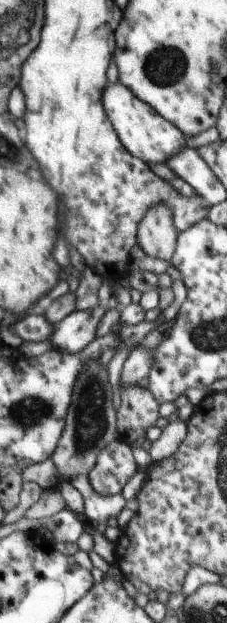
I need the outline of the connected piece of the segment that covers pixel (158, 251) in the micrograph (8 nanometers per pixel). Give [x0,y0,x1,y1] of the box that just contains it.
[139,204,180,262]

